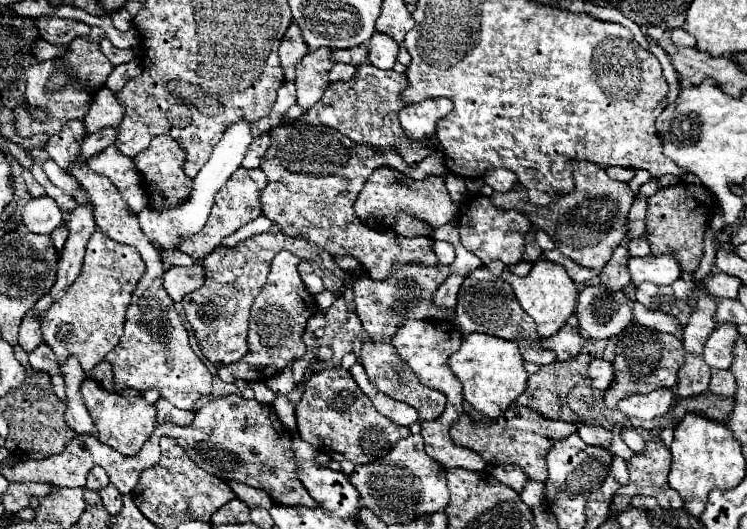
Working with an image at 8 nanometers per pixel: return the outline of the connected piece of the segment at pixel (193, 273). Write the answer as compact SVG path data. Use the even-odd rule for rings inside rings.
M199 265L191 267L169 267L163 273L163 289L173 301L181 301L185 295L193 293L203 285L205 271Z

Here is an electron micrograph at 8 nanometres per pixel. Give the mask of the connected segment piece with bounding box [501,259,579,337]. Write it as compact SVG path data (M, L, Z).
M545 259L535 261L533 269L527 277L517 277L505 267L505 271L501 273L501 279L505 279L513 287L513 293L515 293L519 305L525 309L525 313L529 313L533 317L541 337L555 335L567 323L567 319L575 313L575 299L579 295L577 285L567 275L567 271L553 261L545 261Z

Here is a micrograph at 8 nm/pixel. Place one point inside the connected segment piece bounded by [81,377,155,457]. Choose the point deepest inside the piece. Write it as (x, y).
(125, 423)

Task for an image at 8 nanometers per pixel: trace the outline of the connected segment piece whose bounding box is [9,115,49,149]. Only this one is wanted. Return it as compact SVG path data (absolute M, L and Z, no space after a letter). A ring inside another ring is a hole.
M13 115L13 139L9 139L9 141L13 141L15 145L19 145L19 147L23 147L23 149L45 149L45 145L47 145L47 141L49 141L49 137L47 137L47 135L21 137L21 135L19 135L19 131L15 129L15 115Z

